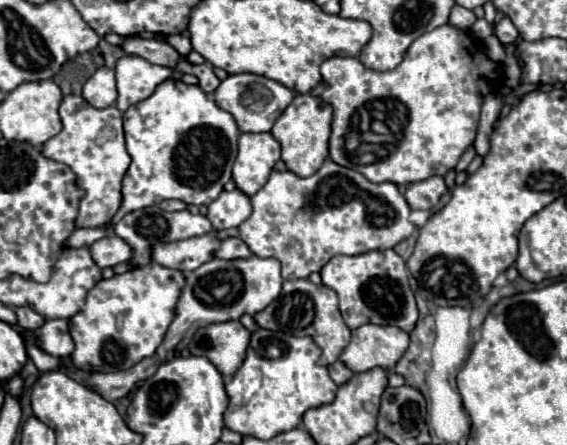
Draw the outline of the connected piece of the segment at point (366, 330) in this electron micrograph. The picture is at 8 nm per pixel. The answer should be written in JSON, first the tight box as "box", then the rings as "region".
{"box":[341,325,409,373],"region":[[[361,325],[351,331],[351,341],[341,353],[341,361],[351,367],[353,373],[383,367],[393,371],[395,363],[409,347],[409,333],[389,325]]]}

